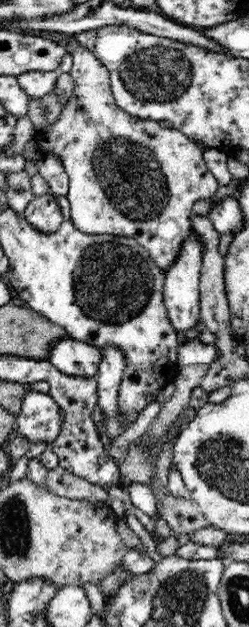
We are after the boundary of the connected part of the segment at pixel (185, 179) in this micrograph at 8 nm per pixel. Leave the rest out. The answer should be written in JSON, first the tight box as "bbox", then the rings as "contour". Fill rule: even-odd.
{"bbox":[37,44,219,272],"contour":[[[80,44],[71,55],[73,66],[69,73],[74,81],[73,94],[58,120],[37,132],[41,152],[58,155],[66,169],[69,178],[66,197],[70,203],[70,216],[67,219],[86,234],[136,239],[139,245],[148,250],[152,261],[166,272],[182,249],[182,241],[191,233],[194,216],[192,205],[197,200],[213,196],[219,187],[203,159],[204,148],[174,127],[163,128],[159,121],[132,117],[120,109],[111,91],[109,70],[98,57]]]}

